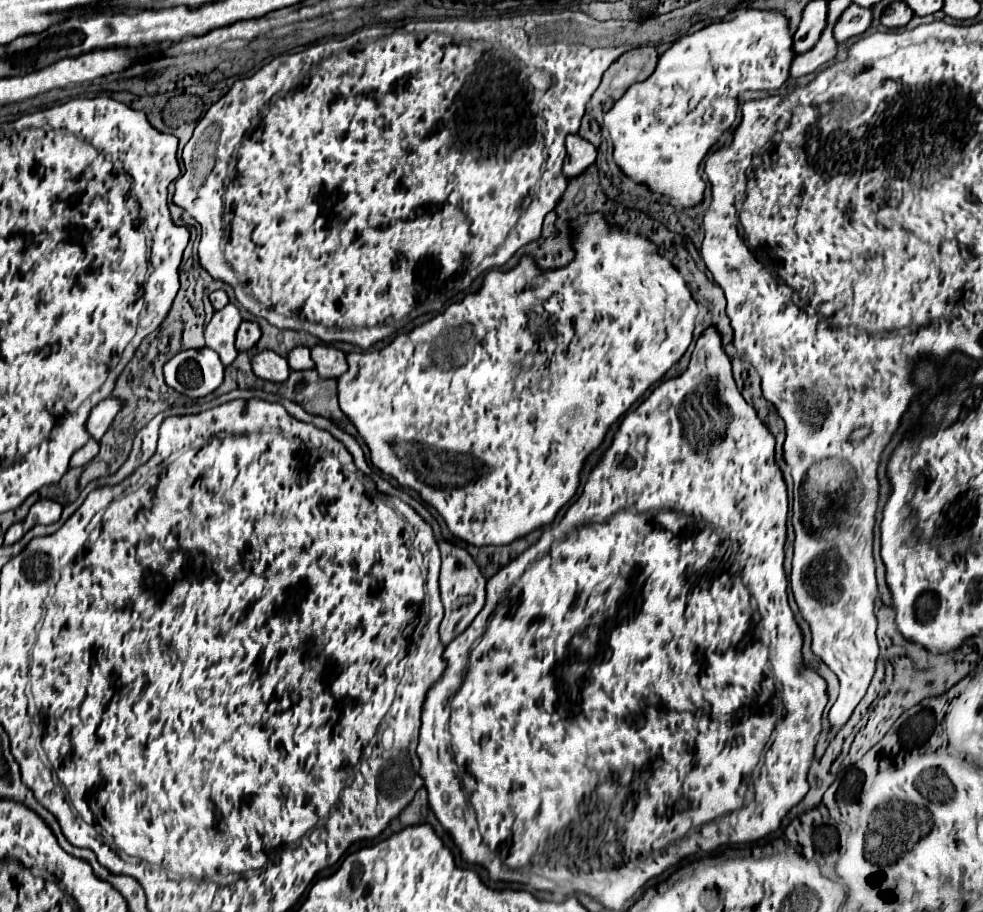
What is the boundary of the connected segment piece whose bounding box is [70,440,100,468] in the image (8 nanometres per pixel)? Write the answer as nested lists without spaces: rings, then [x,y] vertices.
[[[88,440],[88,442],[86,442],[86,444],[72,456],[72,460],[70,460],[70,468],[86,466],[86,464],[98,454],[98,450],[100,450],[98,442],[96,442],[96,440]]]

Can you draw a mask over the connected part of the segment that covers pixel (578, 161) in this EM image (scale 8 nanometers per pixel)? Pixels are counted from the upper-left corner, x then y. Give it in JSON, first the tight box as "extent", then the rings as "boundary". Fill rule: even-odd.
{"extent":[564,134,596,178],"boundary":[[[570,134],[566,138],[566,160],[564,160],[564,174],[566,178],[576,178],[596,160],[596,148],[580,138],[578,134]]]}

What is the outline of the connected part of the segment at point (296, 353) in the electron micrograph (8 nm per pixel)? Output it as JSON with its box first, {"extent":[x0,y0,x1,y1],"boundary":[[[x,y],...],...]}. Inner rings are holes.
{"extent":[288,346,314,370],"boundary":[[[300,346],[300,348],[294,348],[290,354],[288,354],[288,366],[292,370],[310,370],[314,368],[314,362],[310,358],[310,350]]]}

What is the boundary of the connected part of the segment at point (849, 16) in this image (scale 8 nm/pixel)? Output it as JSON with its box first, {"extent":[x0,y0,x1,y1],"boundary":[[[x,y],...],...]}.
{"extent":[834,4,872,42],"boundary":[[[852,4],[838,20],[834,28],[834,36],[838,42],[846,42],[852,36],[864,34],[872,24],[872,8],[864,8],[858,4]]]}

